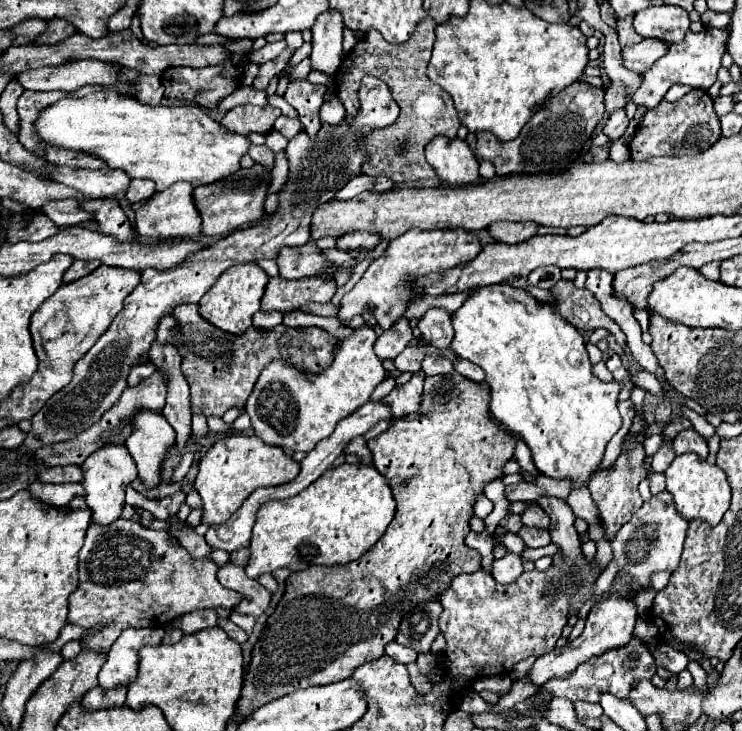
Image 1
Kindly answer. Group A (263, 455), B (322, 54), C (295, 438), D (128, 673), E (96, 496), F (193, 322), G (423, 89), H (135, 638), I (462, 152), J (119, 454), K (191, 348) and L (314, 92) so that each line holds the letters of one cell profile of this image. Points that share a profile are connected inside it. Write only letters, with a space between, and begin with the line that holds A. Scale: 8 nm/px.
A
B
C
D H
E J
F K
G
I
L

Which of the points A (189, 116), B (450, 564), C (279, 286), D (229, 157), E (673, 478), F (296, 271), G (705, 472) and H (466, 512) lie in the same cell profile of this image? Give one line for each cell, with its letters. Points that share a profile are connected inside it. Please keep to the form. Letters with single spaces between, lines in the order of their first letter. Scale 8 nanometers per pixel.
A D
B H
C
E G
F

